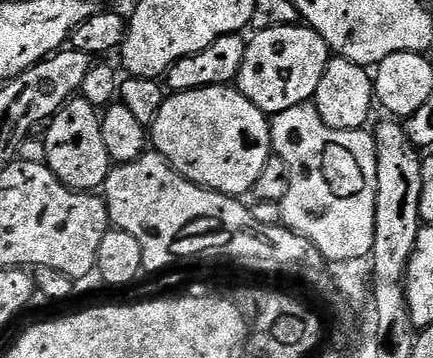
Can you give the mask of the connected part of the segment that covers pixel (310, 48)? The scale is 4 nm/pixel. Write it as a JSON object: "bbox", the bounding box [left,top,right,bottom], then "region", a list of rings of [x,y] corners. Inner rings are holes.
{"bbox":[235,23,331,115],"region":[[[304,23],[258,29],[252,35],[254,37],[248,38],[243,63],[239,67],[239,75],[235,82],[237,90],[247,99],[251,99],[251,103],[255,103],[255,107],[259,107],[266,115],[288,111],[290,107],[299,107],[312,102],[319,87],[319,79],[323,79],[323,71],[331,60],[329,44]]]}

